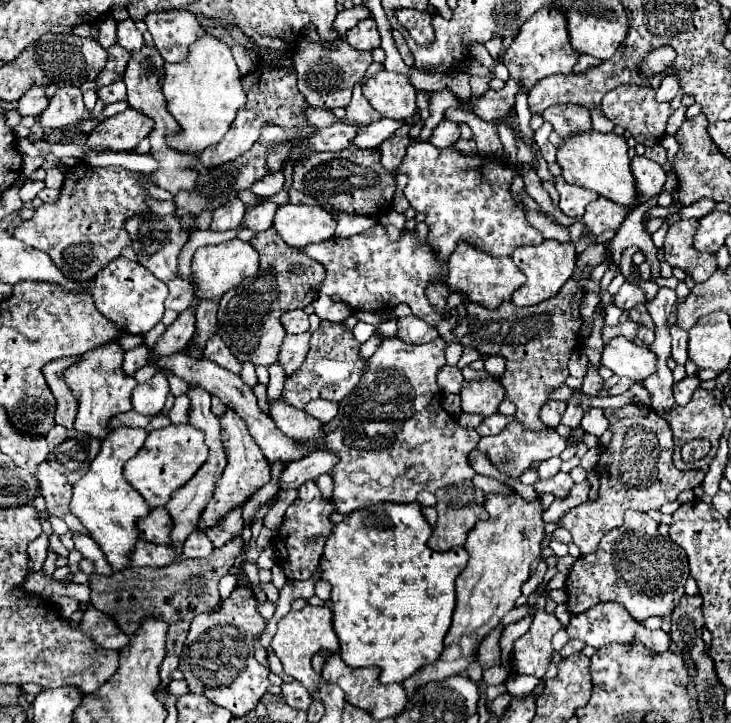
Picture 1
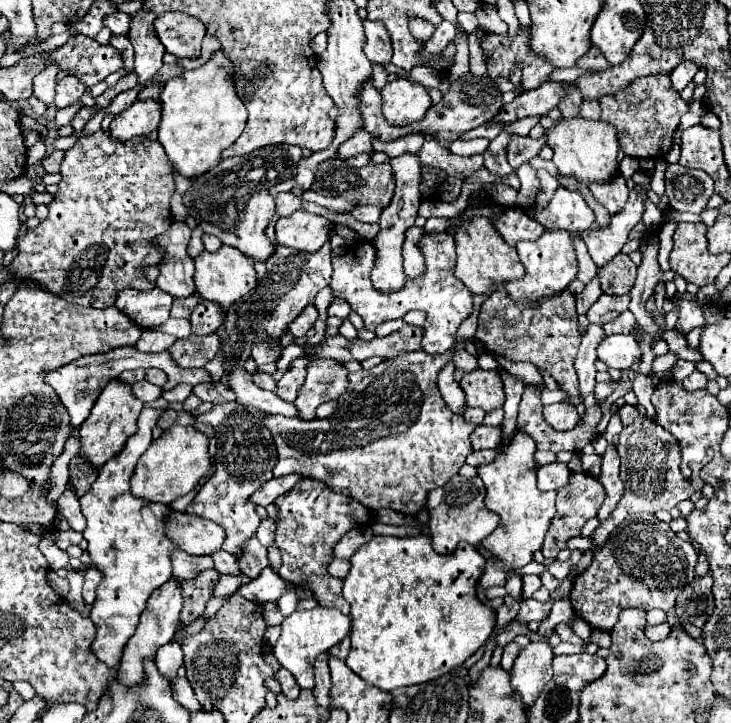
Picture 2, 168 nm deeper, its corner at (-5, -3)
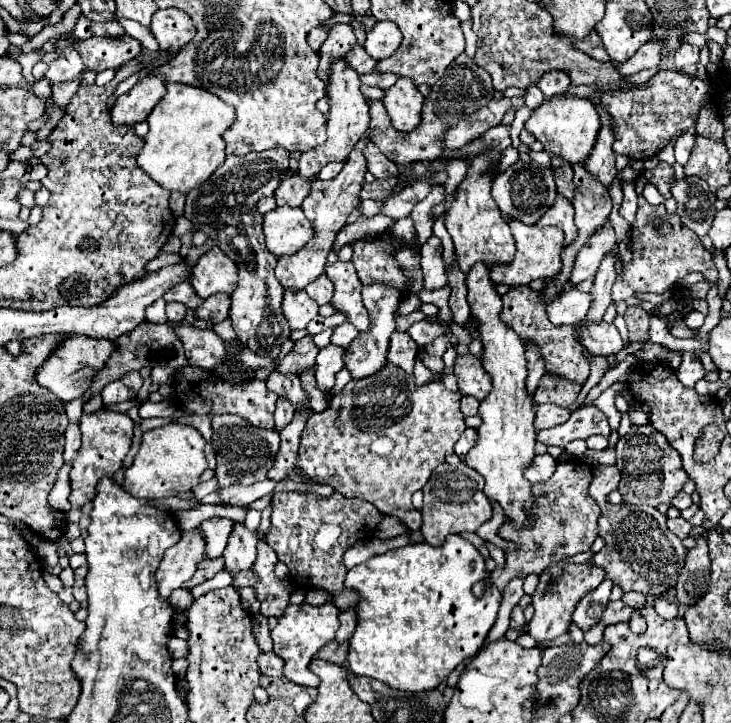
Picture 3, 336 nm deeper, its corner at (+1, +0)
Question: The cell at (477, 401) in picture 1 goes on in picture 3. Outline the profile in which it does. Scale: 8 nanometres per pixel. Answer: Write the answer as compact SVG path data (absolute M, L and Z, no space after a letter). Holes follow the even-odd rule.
M458 354L454 362L454 374L462 394L476 396L482 400L490 392L490 376L484 372L482 362L472 354Z

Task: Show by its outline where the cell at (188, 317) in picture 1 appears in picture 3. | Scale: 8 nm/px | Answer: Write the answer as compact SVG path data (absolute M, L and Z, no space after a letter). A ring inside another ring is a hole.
M214 294L204 300L204 304L196 310L196 318L218 324L228 318L230 312L230 296L228 294Z

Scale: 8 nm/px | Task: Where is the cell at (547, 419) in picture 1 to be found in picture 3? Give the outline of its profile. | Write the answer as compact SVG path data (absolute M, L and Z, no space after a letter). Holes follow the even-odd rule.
M538 404L534 426L536 426L536 430L544 430L544 428L564 424L568 418L570 418L570 412L566 408L560 408L554 404Z

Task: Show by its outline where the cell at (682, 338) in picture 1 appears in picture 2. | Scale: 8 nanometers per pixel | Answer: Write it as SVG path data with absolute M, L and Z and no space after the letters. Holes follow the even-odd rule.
M680 301L680 319L676 323L676 331L682 335L688 335L696 327L704 327L706 319L702 313L702 307L696 301Z

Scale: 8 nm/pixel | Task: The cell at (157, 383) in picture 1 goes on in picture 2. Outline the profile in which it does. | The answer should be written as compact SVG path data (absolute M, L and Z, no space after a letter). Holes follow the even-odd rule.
M142 379L142 381L138 381L138 383L132 385L132 393L134 393L140 401L150 403L150 401L156 401L156 399L162 397L162 387L152 385L152 383L148 383L146 379Z

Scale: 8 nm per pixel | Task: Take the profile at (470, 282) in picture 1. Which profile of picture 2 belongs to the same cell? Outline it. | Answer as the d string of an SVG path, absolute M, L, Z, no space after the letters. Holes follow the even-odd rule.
M476 217L462 223L462 229L454 233L456 241L456 277L472 291L472 293L484 293L488 289L500 289L510 281L524 277L524 267L518 259L518 253L514 247L506 245L504 239L498 235L498 231L492 227L490 219Z

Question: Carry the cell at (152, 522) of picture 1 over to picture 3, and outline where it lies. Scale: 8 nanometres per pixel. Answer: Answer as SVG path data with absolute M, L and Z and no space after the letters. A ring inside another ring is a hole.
M214 516L206 522L202 522L200 530L202 530L204 540L206 540L206 556L208 558L218 558L218 556L222 556L222 552L228 544L230 532L234 530L234 522L228 520L228 518Z

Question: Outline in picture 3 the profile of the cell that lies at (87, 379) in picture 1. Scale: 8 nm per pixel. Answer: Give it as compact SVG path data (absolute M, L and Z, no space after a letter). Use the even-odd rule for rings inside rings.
M98 410L90 416L80 418L82 446L74 458L74 466L70 472L72 494L68 498L72 502L74 510L80 510L86 502L90 502L96 496L96 484L100 482L100 478L104 478L104 476L114 478L118 468L122 468L122 460L126 458L130 444L132 444L132 428L134 428L134 422L124 412Z

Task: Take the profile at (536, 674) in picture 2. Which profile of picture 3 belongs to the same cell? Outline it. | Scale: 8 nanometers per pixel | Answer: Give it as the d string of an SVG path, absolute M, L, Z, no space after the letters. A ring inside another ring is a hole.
M554 562L548 568L542 570L542 574L538 576L538 586L532 594L532 606L534 606L534 618L530 620L530 636L536 642L550 642L556 636L568 632L568 626L572 622L572 612L576 608L576 604L588 594L592 592L600 582L604 580L604 572L602 568L598 568L592 562L584 562L584 564L574 564L574 562Z

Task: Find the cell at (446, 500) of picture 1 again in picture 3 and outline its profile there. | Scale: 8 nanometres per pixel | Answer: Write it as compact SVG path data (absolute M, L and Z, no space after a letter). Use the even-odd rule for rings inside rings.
M460 462L458 466L450 464L438 466L422 490L424 490L424 508L422 508L424 522L420 530L430 546L440 546L448 534L474 532L478 526L482 526L486 520L492 518L492 504L484 494L484 478L476 470L470 470L464 462Z

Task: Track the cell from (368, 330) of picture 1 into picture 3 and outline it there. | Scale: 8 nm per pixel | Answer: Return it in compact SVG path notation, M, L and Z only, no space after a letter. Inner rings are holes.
M372 284L372 286L366 286L362 288L362 302L364 302L364 308L368 310L370 314L370 328L360 332L344 322L340 326L334 328L332 332L332 338L330 342L340 346L340 348L346 348L346 354L344 354L344 366L348 368L348 372L352 374L352 380L362 380L366 376L374 376L374 372L378 372L380 368L386 366L386 352L388 352L388 344L390 344L390 336L394 334L396 330L396 324L394 324L394 312L400 304L400 294L398 290L394 288L388 288L384 284ZM358 334L358 336L356 336ZM350 344L350 346L348 346Z

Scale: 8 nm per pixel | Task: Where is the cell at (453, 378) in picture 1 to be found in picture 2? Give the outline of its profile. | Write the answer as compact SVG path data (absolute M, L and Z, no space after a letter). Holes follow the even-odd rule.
M462 343L456 347L454 367L456 367L456 371L454 371L454 379L456 379L456 382L458 383L460 382L460 379L468 373L468 371L472 371L472 369L476 369L476 367L478 367L476 357L474 357L474 355L470 355L470 353L466 353L466 351L464 351L464 347L462 347Z

